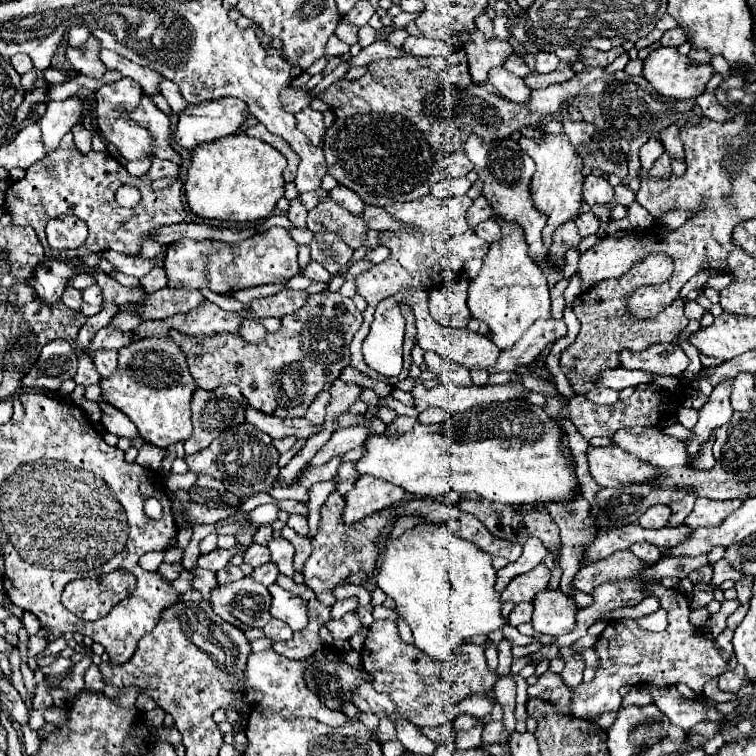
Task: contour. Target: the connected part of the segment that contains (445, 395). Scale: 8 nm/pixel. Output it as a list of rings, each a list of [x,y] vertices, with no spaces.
[[[416,383],[410,391],[414,397],[414,409],[418,413],[440,407],[450,417],[472,409],[476,405],[488,405],[492,401],[508,401],[508,399],[522,399],[524,387],[520,383],[508,385],[484,385],[484,387],[458,387],[458,385],[438,385],[434,389],[426,389],[422,383]]]

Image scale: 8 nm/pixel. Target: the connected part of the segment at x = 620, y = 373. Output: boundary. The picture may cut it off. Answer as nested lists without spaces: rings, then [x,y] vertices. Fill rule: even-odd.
[[[614,369],[614,371],[606,371],[606,375],[602,377],[602,381],[598,383],[598,387],[612,387],[612,389],[624,389],[624,387],[638,387],[638,385],[646,385],[652,383],[656,375],[650,375],[646,371],[628,371],[628,369]]]

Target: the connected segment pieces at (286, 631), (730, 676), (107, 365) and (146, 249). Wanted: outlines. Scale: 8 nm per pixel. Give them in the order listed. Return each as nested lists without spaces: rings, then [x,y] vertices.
[[[272,619],[268,625],[264,625],[264,633],[270,641],[290,641],[292,639],[290,625],[280,619]]]
[[[728,671],[728,673],[724,673],[724,675],[718,677],[718,689],[720,691],[738,693],[746,685],[748,685],[748,679],[746,679],[744,671]]]
[[[104,349],[104,351],[96,353],[94,365],[96,365],[96,369],[98,369],[98,373],[100,373],[102,377],[112,375],[112,373],[116,371],[116,367],[118,367],[118,351]]]
[[[146,241],[144,243],[144,247],[142,247],[142,251],[140,251],[140,255],[144,255],[144,257],[162,257],[164,255],[164,247],[160,245],[160,243],[156,243],[156,241]]]

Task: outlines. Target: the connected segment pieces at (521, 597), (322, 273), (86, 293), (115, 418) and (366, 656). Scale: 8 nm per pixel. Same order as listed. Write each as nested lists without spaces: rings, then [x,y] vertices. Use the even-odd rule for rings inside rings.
[[[542,563],[542,565],[534,567],[532,571],[514,577],[508,583],[508,587],[502,591],[500,597],[502,597],[502,601],[510,601],[514,605],[518,605],[522,601],[532,601],[536,597],[536,593],[546,589],[548,581],[550,581],[550,571]]]
[[[310,261],[310,265],[304,271],[300,271],[300,273],[306,275],[308,279],[312,279],[312,281],[324,281],[324,283],[328,283],[332,279],[332,275],[324,267],[320,267],[316,261]]]
[[[94,283],[92,287],[84,289],[84,291],[82,291],[82,299],[84,299],[86,303],[92,303],[92,305],[102,305],[102,293],[100,293],[100,287]]]
[[[102,401],[100,403],[100,411],[102,411],[100,423],[106,427],[108,433],[114,433],[116,437],[128,437],[128,439],[138,435],[138,431],[132,425],[132,421],[124,413],[120,413],[116,407],[112,407],[112,405]]]
[[[374,621],[368,629],[364,649],[362,649],[362,667],[368,675],[372,675],[372,685],[378,693],[386,693],[392,697],[396,709],[404,713],[404,719],[414,723],[416,727],[430,727],[434,717],[442,713],[444,707],[458,705],[462,699],[474,693],[492,691],[496,679],[486,679],[486,657],[484,647],[474,645],[472,659],[462,661],[462,669],[458,671],[450,662],[445,664],[432,661],[422,655],[420,649],[404,643],[398,635],[398,627],[394,621]]]

